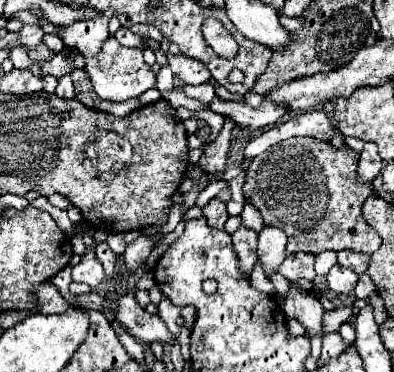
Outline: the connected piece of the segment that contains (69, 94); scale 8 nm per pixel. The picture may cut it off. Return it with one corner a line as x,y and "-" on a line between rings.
68,74
68,76
62,76
62,78
58,80
56,94
58,94
58,96
62,96
62,98
74,98
74,84
72,84
70,74

